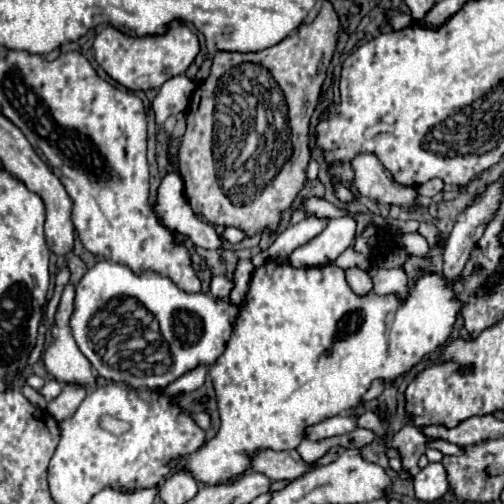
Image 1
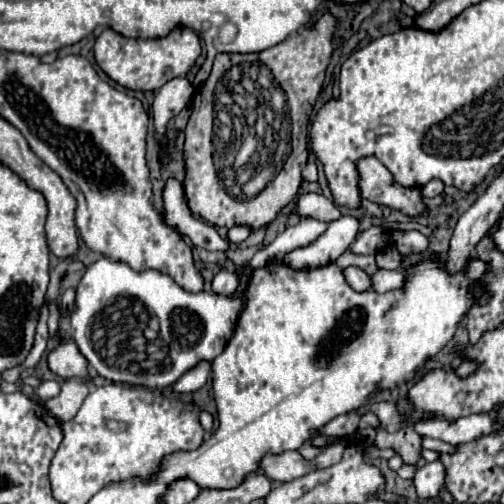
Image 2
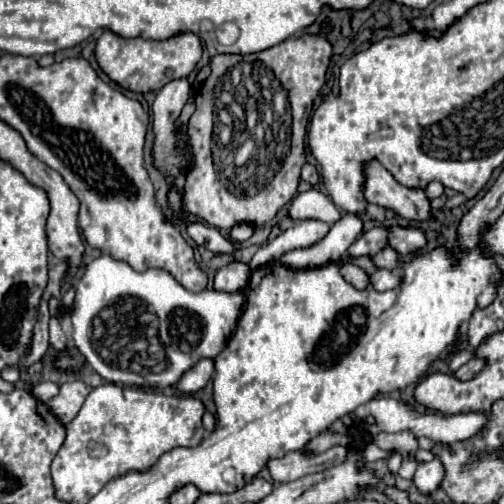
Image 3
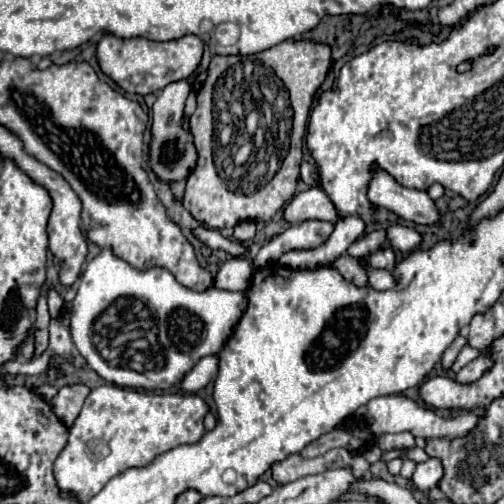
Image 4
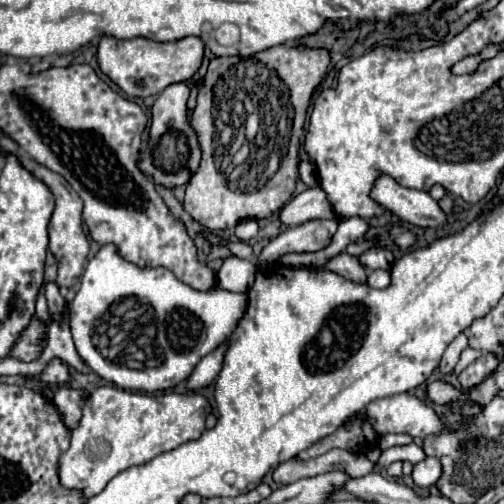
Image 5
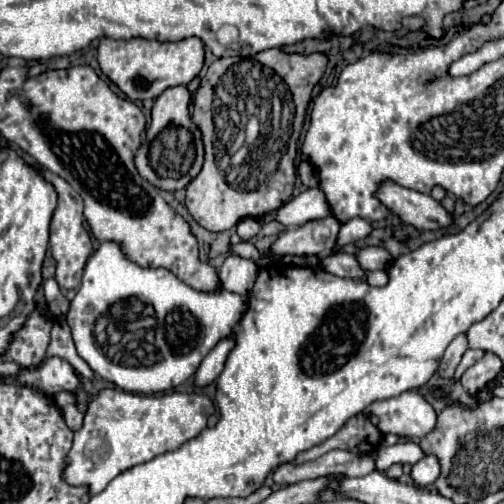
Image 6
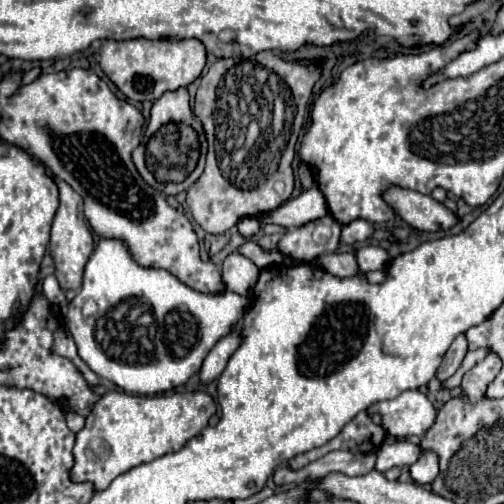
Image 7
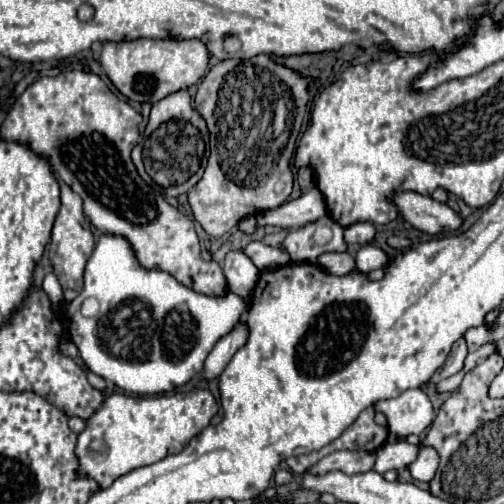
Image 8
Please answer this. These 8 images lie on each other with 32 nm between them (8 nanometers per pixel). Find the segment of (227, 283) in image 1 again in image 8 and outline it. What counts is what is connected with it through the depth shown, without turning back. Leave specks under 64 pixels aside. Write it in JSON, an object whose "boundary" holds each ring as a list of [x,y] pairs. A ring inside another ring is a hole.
{"boundary":[[[232,250],[226,254],[226,260],[224,260],[224,276],[228,282],[228,290],[244,298],[252,294],[252,288],[256,288],[260,270],[244,254],[244,250]]]}

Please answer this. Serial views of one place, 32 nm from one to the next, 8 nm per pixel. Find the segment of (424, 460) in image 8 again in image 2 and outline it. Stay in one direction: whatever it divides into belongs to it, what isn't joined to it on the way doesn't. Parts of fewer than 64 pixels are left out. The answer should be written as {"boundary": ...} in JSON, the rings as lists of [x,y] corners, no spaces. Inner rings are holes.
{"boundary":[[[440,460],[428,462],[416,470],[414,486],[420,498],[432,498],[444,490],[444,466]]]}

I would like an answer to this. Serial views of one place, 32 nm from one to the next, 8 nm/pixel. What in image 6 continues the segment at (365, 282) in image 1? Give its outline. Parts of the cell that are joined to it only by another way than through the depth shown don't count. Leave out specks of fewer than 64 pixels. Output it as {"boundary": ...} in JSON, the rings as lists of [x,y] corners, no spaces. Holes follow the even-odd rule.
{"boundary":[[[334,252],[330,256],[324,256],[320,260],[320,264],[324,266],[326,272],[332,272],[334,276],[342,276],[342,278],[364,278],[364,270],[358,266],[356,256],[346,254],[346,252]]]}

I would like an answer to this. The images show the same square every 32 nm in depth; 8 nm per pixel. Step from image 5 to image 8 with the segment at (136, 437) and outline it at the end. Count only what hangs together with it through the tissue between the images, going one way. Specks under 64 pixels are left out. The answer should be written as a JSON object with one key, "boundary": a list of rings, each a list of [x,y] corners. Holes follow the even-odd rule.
{"boundary":[[[194,388],[190,392],[174,392],[154,398],[112,394],[86,422],[82,434],[78,434],[76,454],[80,458],[80,472],[94,478],[100,488],[108,488],[116,478],[154,464],[168,454],[184,450],[184,444],[200,434],[218,412],[218,402],[206,388]]]}

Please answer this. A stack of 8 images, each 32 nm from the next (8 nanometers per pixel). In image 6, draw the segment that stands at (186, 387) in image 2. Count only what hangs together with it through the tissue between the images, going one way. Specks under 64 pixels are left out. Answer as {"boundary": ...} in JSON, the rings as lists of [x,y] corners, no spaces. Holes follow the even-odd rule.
{"boundary":[[[232,336],[220,340],[220,344],[216,344],[216,348],[212,348],[212,352],[202,360],[200,368],[196,370],[196,386],[206,386],[220,376],[228,352],[232,352]]]}

